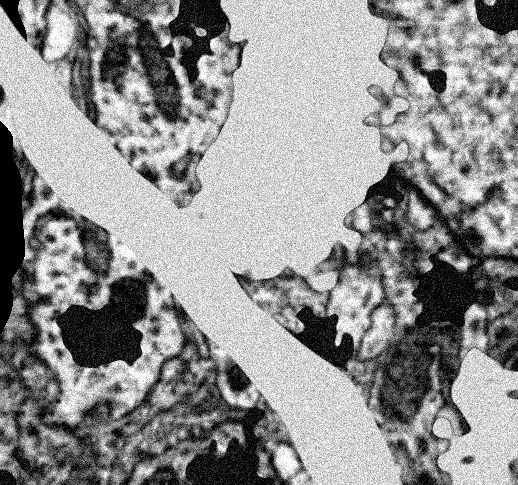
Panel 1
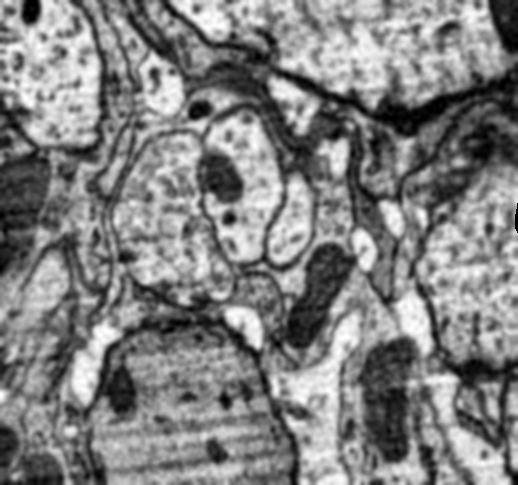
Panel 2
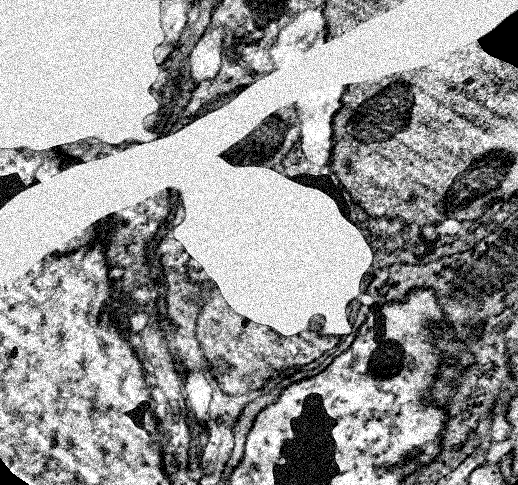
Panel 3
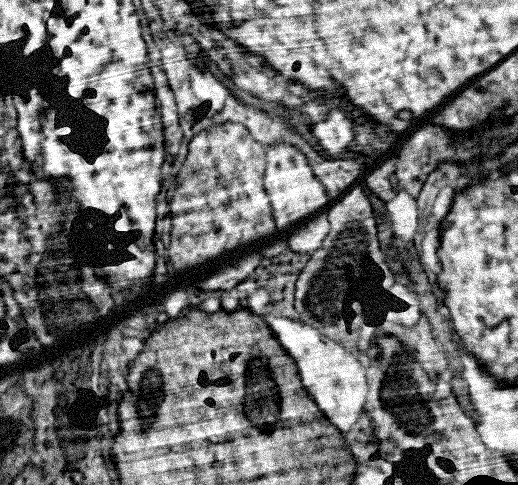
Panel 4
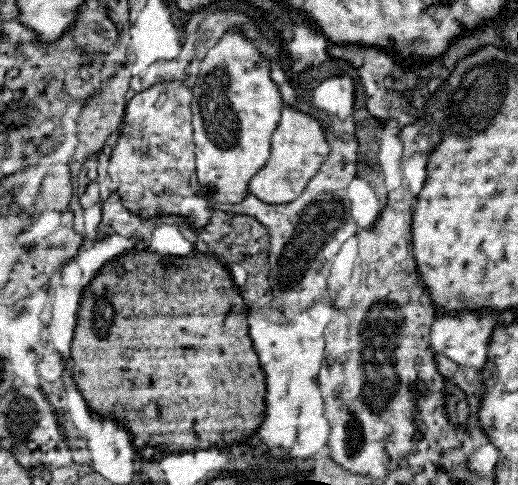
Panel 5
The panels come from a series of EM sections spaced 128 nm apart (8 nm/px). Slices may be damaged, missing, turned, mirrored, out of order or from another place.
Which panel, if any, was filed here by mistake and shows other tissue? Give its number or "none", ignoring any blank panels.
none

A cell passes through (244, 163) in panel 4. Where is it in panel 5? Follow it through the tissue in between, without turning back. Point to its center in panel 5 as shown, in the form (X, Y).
(152, 167)

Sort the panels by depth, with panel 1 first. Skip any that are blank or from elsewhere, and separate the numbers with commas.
1, 3, 4, 2, 5

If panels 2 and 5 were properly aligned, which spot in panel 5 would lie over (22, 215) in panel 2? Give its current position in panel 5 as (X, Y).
(17, 153)

